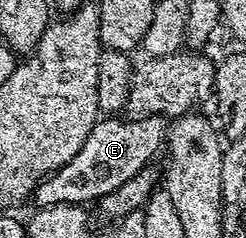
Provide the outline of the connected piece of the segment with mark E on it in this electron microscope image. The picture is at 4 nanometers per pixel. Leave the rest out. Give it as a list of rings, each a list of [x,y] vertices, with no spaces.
[[[160,116],[130,117],[126,121],[99,120],[95,123],[91,128],[91,136],[83,140],[83,148],[79,148],[79,152],[75,152],[75,156],[71,156],[63,168],[39,183],[33,191],[32,201],[38,202],[36,205],[41,208],[58,204],[93,204],[121,184],[126,184],[144,166],[152,163],[167,142],[166,119]]]

